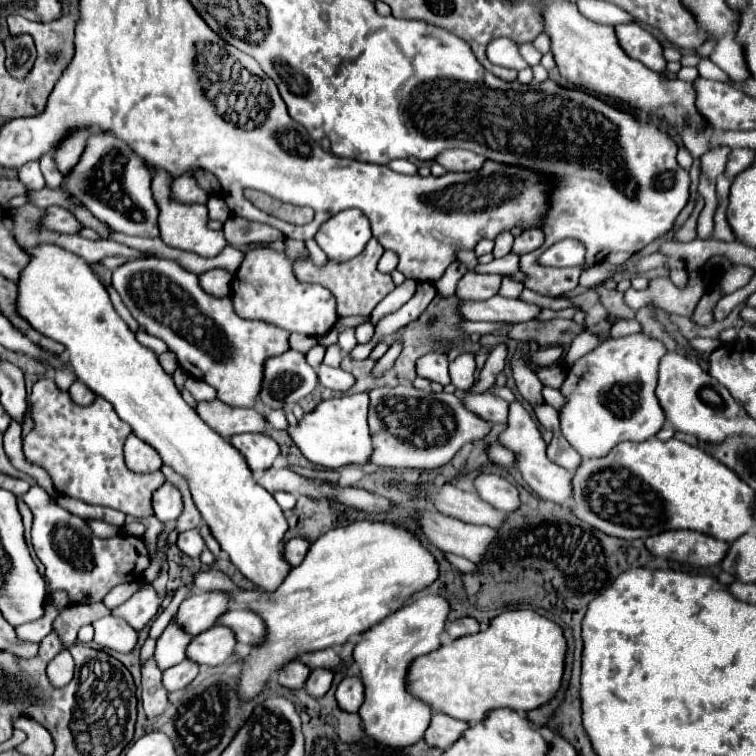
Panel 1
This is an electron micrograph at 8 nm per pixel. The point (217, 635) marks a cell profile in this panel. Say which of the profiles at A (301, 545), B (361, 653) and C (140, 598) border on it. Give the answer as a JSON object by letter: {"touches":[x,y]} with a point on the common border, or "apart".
{"A":"apart","B":"apart","C":"apart"}

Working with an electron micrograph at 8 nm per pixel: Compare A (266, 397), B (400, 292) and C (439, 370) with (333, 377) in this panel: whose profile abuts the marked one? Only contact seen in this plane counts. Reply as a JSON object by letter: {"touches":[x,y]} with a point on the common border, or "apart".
{"A":{"touches":[316,376]},"B":"apart","C":"apart"}

